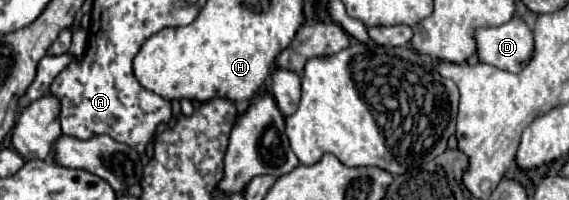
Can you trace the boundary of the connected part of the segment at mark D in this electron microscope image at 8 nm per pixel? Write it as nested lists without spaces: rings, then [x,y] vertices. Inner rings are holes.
[[[522,18],[474,32],[478,60],[506,72],[520,72],[534,52],[534,36]]]

